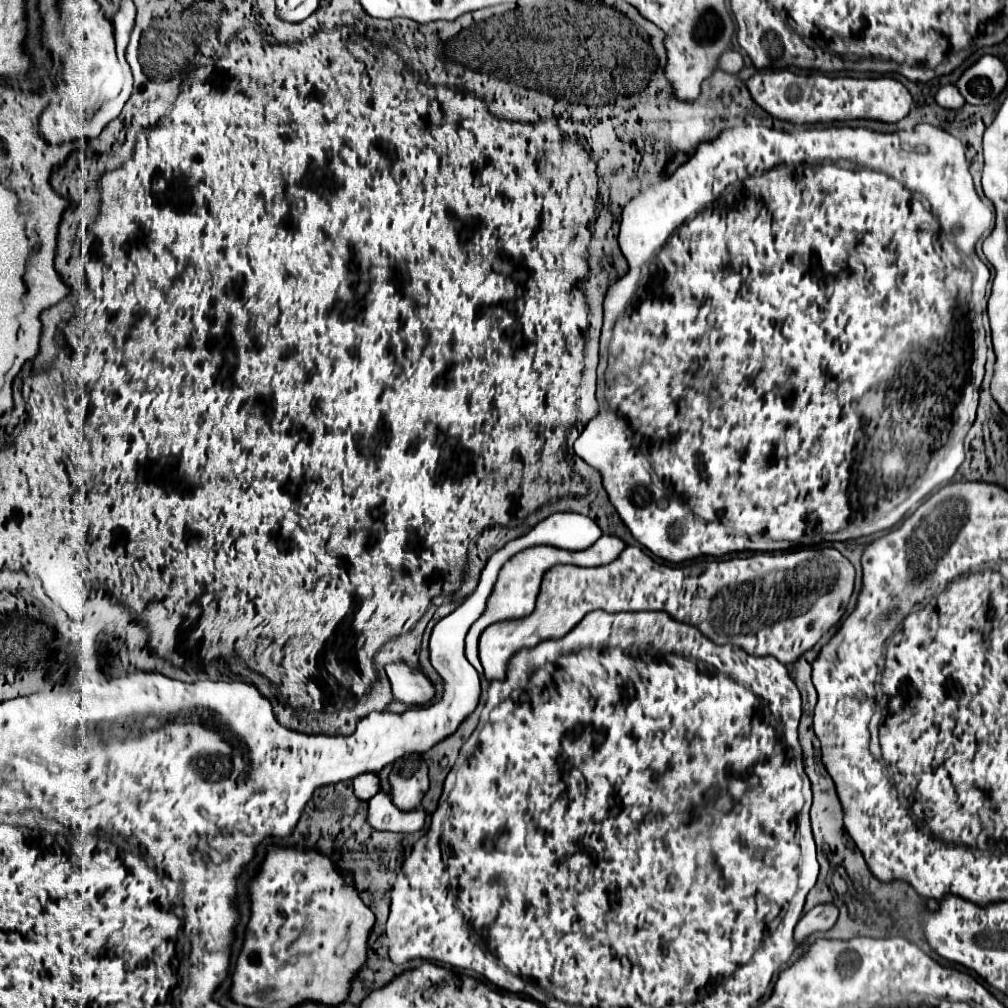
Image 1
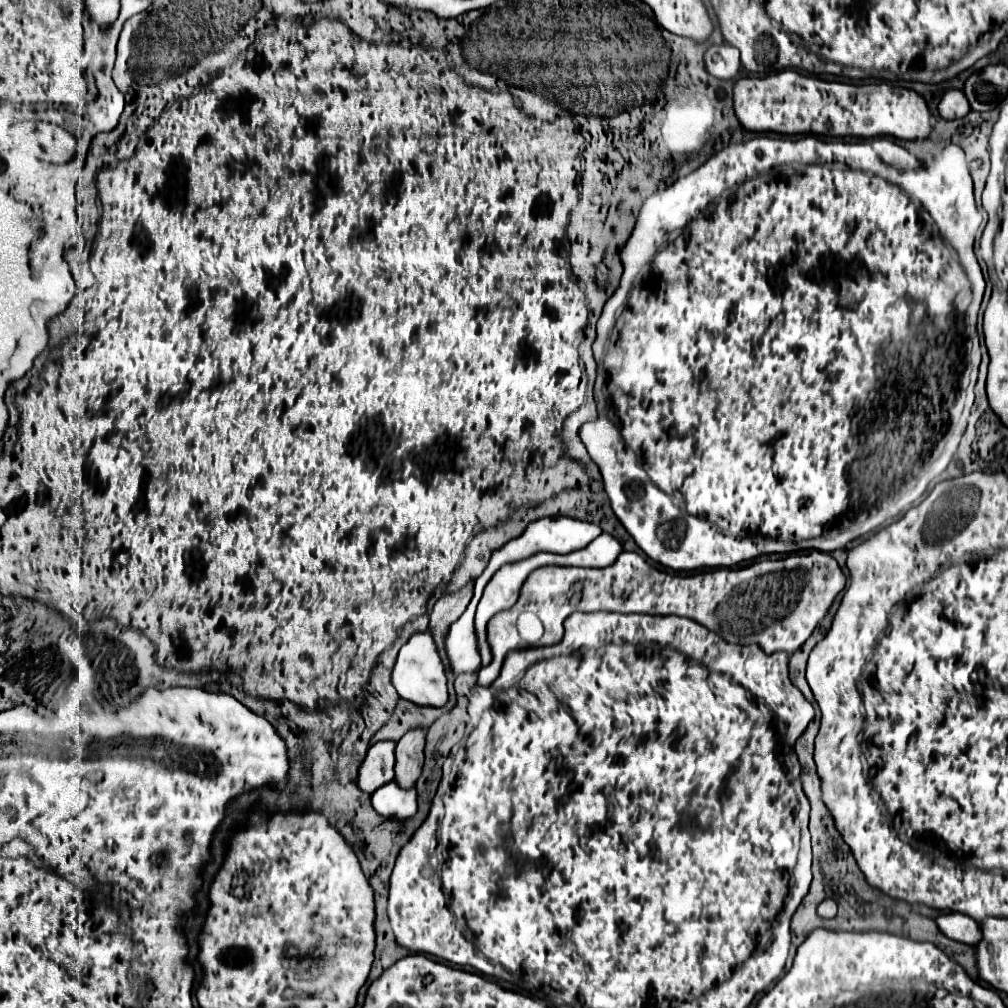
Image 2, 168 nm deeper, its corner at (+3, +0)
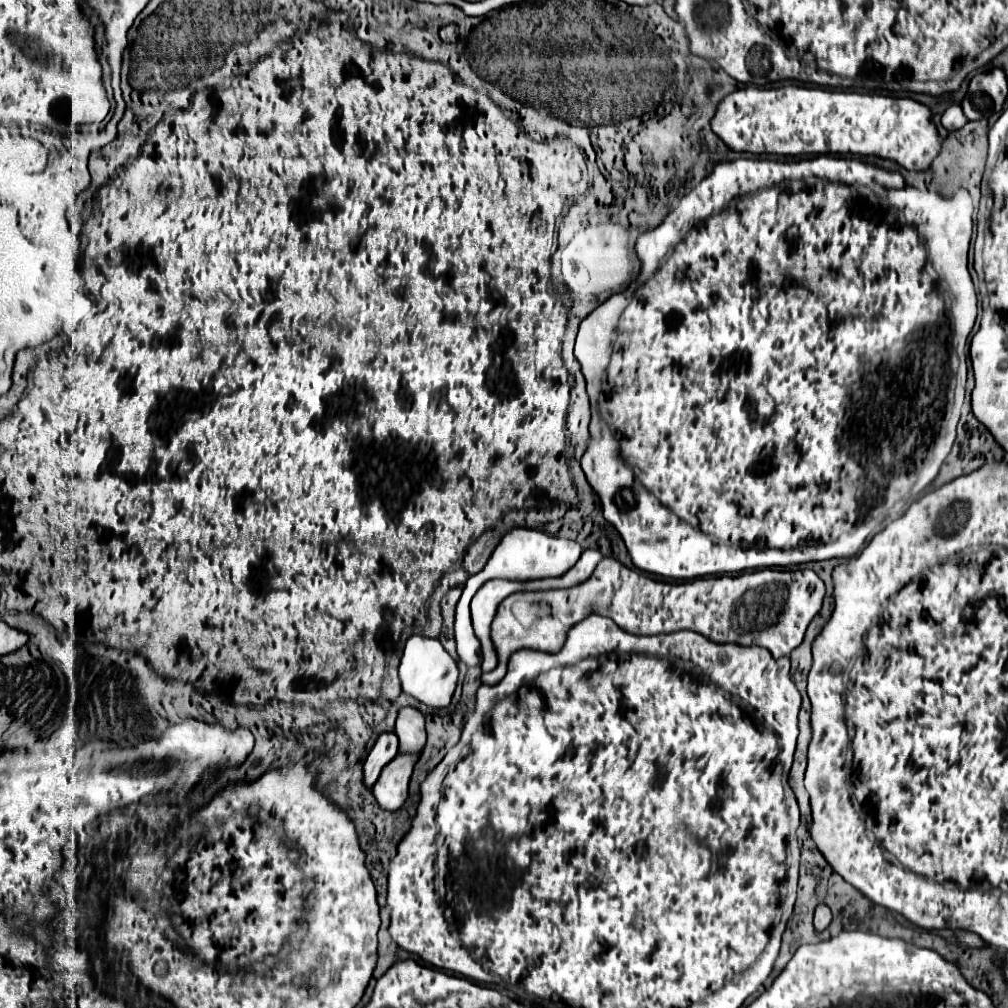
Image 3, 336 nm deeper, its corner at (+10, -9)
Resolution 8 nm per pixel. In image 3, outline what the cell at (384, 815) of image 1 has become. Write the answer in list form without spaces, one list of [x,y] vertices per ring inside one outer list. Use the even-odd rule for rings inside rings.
[[[397,755],[379,775],[373,795],[377,805],[385,811],[399,811],[409,795],[409,779],[413,765],[419,757],[417,755]]]

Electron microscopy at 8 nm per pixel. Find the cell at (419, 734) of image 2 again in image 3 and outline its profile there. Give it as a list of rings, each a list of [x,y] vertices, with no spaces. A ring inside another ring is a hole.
[[[405,707],[399,711],[395,735],[399,737],[399,753],[419,755],[425,747],[425,717],[417,709]]]

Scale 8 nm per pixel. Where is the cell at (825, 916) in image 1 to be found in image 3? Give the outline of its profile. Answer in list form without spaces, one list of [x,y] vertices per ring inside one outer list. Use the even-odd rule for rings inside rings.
[[[817,905],[815,909],[815,929],[823,931],[831,923],[831,909],[827,905]]]

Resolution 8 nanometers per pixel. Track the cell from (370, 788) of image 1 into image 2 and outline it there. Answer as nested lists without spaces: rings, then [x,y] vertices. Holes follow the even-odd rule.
[[[384,740],[370,746],[358,776],[358,786],[362,792],[372,794],[382,784],[394,780],[394,762],[396,762],[394,748],[396,748],[396,742],[392,740]]]

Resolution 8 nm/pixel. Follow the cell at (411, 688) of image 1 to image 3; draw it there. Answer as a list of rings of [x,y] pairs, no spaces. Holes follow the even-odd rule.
[[[411,635],[407,639],[401,663],[399,663],[399,681],[401,691],[417,699],[419,703],[431,707],[431,709],[445,709],[451,703],[455,685],[457,685],[457,663],[451,659],[451,655],[443,649],[443,645],[437,639]]]

